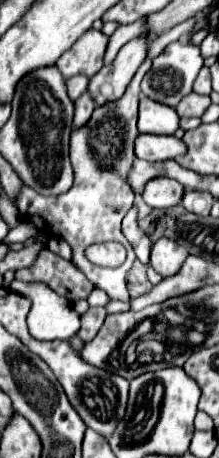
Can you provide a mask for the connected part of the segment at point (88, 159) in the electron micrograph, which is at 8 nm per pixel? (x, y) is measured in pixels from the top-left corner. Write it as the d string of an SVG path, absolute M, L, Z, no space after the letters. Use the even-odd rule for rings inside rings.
M190 18L151 41L148 46L148 57L136 71L134 80L130 82L124 98L112 102L112 106L96 108L92 118L90 118L90 122L84 128L72 132L72 138L70 138L70 160L72 160L72 168L76 170L76 174L74 174L74 186L68 190L68 196L40 196L34 190L30 190L28 186L22 186L22 192L20 192L18 200L16 200L16 206L18 206L20 214L22 214L22 218L30 220L38 230L44 230L44 232L48 232L52 236L64 238L72 246L72 250L74 250L72 262L88 276L88 280L94 286L106 290L112 300L130 300L128 288L126 288L126 274L128 274L128 270L132 268L132 264L136 260L132 246L128 244L128 240L124 238L124 234L120 230L120 224L122 224L122 218L126 216L126 212L132 208L132 202L134 202L134 192L132 192L132 188L128 184L124 184L124 174L128 174L128 166L132 166L132 158L134 158L132 142L136 140L136 134L138 134L136 120L138 120L140 82L142 82L144 74L151 68L152 60L168 44L190 33L196 22L196 18ZM104 118L120 120L124 124L122 126L124 138L122 138L122 148L120 148L118 156L104 158L104 166L102 166L98 156L96 156L96 152L94 152L94 148L92 148L92 144L90 144L90 136L92 136L92 130L104 122ZM106 240L116 240L116 242L126 246L128 256L126 256L126 262L122 266L118 266L118 268L102 268L102 266L92 264L84 256L84 250L88 248L88 244L106 242Z

